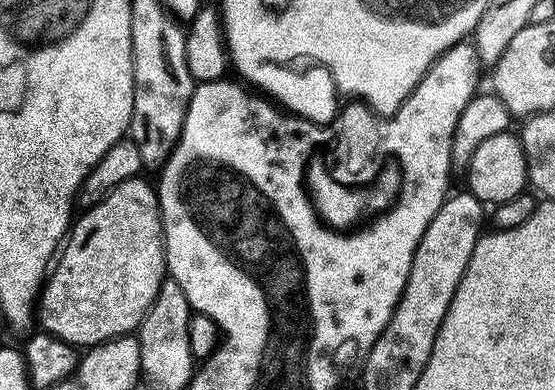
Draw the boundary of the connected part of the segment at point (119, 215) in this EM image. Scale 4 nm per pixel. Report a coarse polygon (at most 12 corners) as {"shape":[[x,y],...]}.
{"shape":[[143,177],[75,219],[38,299],[74,348],[135,335],[168,273]]}

